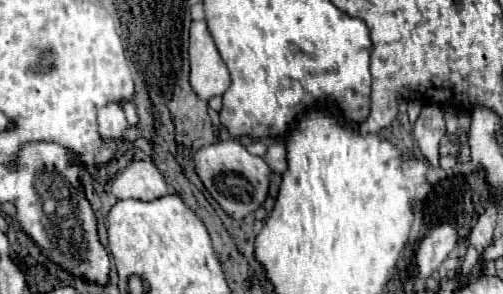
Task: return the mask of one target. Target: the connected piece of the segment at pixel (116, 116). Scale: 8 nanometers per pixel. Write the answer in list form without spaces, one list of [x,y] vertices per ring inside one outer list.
[[[109,103],[107,107],[103,107],[99,111],[99,115],[105,115],[105,119],[99,119],[101,135],[105,135],[105,137],[119,137],[127,129],[125,113],[123,113],[119,103]]]

